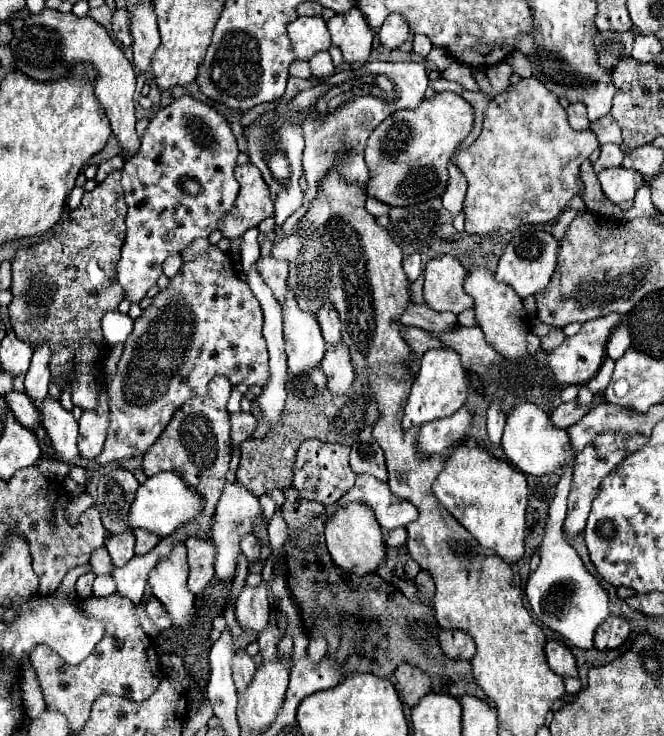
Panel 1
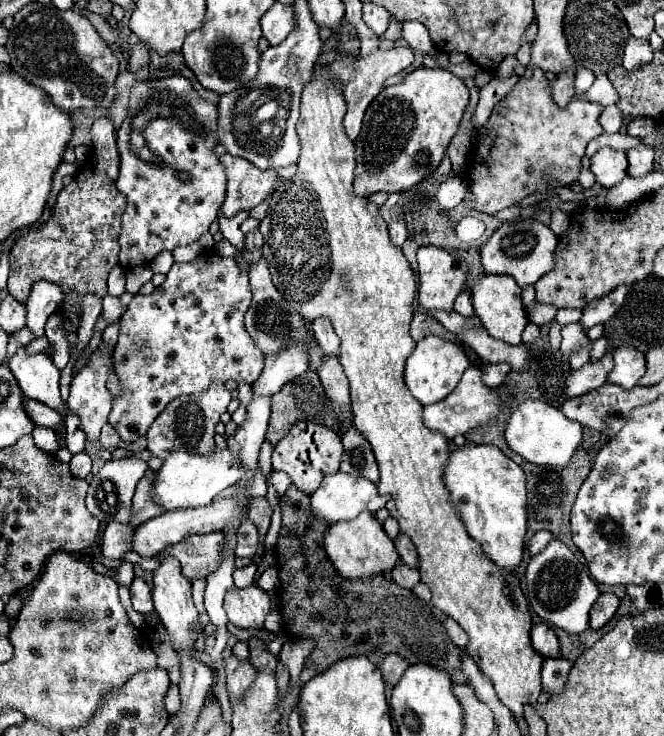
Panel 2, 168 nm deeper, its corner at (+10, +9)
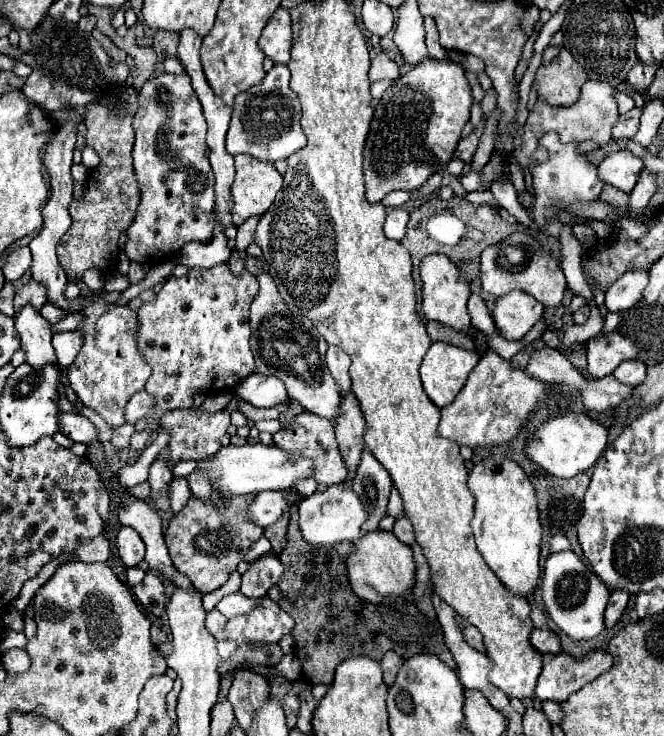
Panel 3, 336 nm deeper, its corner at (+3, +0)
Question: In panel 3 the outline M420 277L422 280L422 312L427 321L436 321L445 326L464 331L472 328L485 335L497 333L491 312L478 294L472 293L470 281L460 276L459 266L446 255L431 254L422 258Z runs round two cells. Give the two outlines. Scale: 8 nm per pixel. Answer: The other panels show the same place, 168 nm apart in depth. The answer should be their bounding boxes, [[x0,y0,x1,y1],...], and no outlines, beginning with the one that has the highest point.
[[420,254,472,331],[467,293,497,335]]

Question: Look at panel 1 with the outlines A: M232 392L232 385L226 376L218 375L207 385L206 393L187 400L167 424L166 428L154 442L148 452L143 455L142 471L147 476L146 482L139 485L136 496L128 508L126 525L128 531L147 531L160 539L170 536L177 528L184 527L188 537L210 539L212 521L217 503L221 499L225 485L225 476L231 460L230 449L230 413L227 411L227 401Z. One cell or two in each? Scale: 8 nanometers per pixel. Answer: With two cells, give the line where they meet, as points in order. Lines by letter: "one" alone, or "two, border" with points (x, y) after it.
A: two, border (147, 477), (162, 471), (173, 471), (198, 495), (201, 507), (183, 525)

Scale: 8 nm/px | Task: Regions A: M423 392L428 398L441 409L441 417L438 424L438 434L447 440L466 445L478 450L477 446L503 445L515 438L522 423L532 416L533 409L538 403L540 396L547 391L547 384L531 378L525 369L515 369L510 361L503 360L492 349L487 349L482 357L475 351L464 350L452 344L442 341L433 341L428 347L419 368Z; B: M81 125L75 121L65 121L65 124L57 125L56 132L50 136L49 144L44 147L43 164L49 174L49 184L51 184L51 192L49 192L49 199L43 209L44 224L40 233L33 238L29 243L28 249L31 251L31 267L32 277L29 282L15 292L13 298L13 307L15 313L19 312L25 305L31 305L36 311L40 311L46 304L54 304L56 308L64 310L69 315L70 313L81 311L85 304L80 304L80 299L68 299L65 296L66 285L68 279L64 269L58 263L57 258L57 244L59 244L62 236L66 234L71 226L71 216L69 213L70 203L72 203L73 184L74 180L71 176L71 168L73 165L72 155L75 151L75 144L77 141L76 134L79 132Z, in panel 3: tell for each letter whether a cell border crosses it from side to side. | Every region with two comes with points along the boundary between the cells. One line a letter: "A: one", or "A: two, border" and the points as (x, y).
A: two, border (481, 357), (469, 372), (453, 400), (441, 409)
B: two, border (30, 279), (43, 286), (47, 300)

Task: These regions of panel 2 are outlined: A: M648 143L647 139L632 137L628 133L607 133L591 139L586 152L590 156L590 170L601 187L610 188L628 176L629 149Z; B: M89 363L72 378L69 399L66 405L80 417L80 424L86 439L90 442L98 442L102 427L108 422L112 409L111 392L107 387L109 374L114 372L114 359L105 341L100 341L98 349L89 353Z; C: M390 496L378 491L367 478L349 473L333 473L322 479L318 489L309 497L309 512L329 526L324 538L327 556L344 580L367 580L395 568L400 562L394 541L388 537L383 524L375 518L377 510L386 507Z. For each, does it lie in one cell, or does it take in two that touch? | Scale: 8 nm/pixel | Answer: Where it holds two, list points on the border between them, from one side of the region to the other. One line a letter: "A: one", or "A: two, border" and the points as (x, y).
A: two, border (626, 152), (604, 146), (590, 153)
B: one
C: two, border (373, 513), (368, 510), (362, 510), (354, 518), (341, 520), (329, 526)

